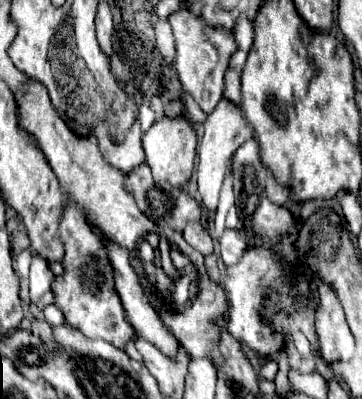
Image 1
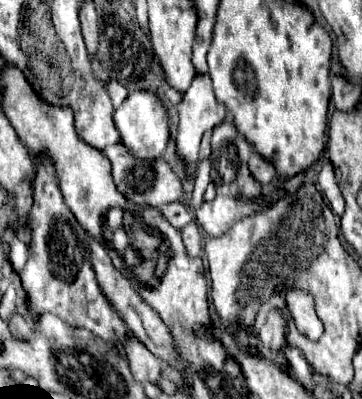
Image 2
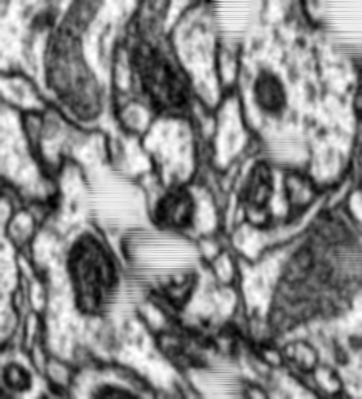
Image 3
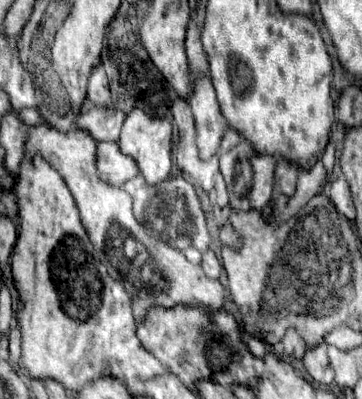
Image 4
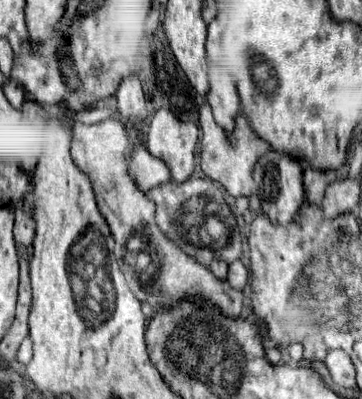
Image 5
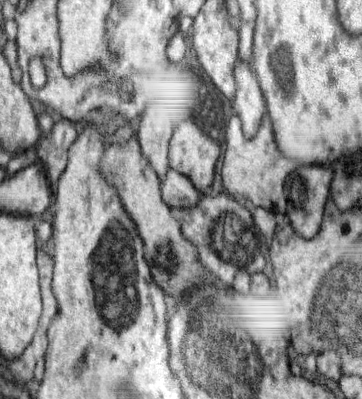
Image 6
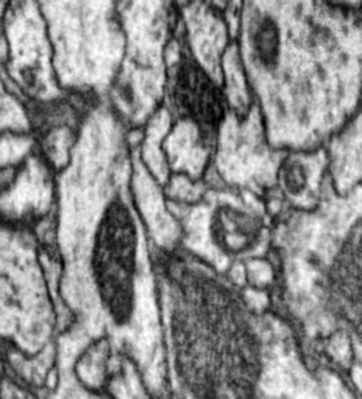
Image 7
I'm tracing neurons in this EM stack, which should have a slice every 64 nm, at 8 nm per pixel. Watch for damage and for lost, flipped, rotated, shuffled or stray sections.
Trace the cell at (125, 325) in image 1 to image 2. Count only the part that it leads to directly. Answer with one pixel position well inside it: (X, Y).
(58, 276)

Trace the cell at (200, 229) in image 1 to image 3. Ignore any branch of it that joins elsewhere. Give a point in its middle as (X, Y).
(209, 247)

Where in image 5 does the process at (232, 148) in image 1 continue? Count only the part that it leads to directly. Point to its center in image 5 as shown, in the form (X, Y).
(222, 100)

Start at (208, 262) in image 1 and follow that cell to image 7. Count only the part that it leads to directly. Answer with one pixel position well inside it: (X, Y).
(262, 276)

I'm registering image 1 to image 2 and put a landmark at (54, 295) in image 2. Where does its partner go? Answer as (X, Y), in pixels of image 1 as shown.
(85, 319)

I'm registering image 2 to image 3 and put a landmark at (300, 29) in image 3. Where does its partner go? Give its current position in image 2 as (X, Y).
(275, 5)

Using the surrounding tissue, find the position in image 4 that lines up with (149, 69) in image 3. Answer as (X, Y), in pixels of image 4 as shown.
(120, 67)

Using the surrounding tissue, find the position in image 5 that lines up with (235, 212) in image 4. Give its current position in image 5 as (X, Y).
(257, 219)

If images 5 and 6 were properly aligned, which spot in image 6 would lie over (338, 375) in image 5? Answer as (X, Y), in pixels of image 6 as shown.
(348, 395)

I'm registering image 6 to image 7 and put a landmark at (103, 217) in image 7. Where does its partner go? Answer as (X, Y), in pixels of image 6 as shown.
(105, 221)

